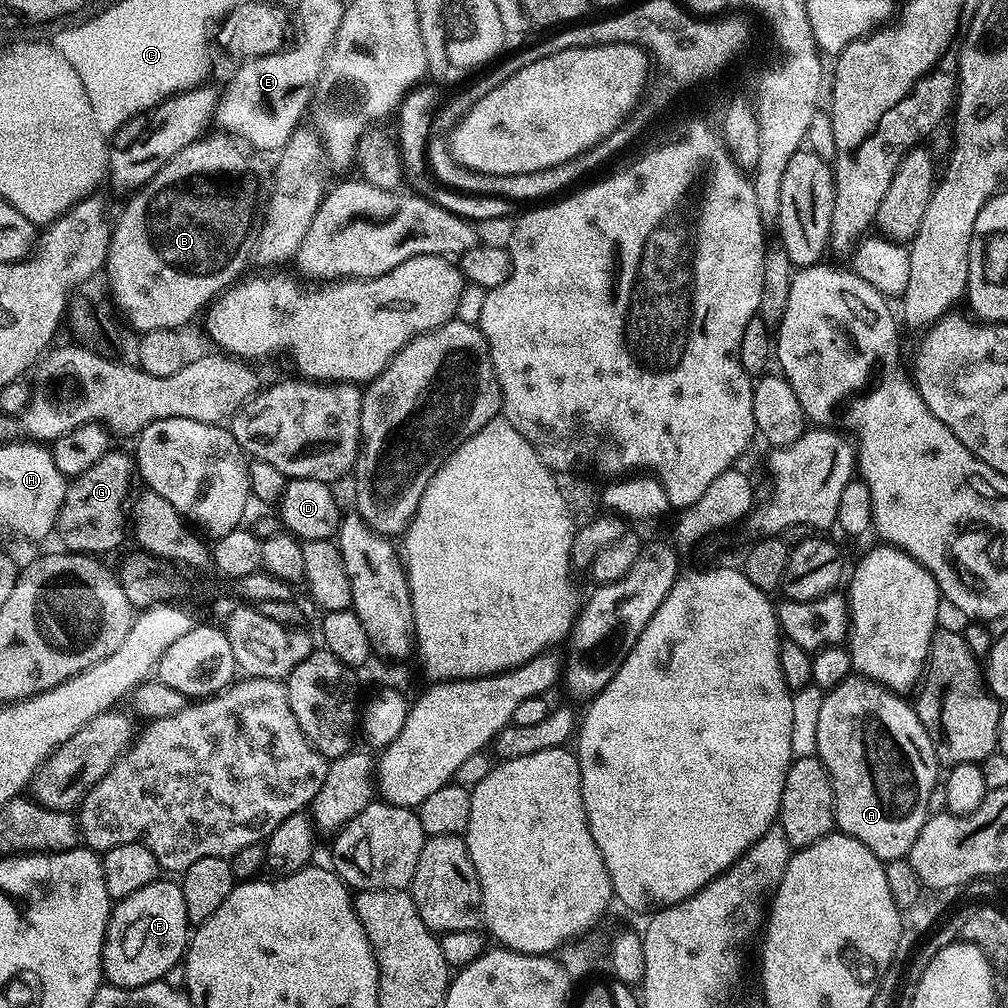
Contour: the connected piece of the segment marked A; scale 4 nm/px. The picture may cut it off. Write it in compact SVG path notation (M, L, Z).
M863 678L843 680L837 688L827 689L822 711L818 713L816 755L832 780L836 807L835 827L844 835L862 842L879 860L902 860L914 846L918 830L928 819L930 790L938 783L936 751L922 726L915 707L903 695L889 692L881 684Z

